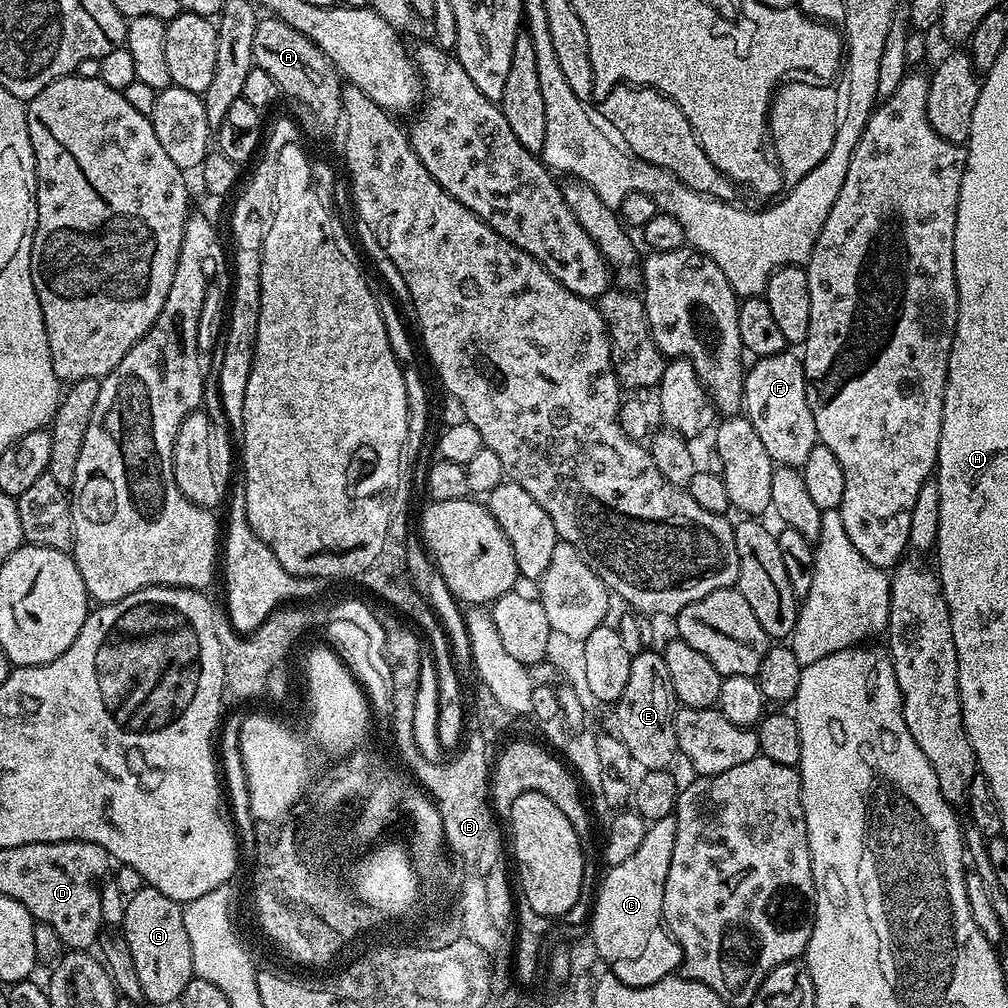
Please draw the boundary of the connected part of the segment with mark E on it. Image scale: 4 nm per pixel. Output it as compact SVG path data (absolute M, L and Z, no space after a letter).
M645 650L633 656L630 662L630 679L622 698L616 701L616 728L618 737L632 756L633 765L641 769L667 769L668 763L678 756L678 734L676 733L676 710L678 701L674 686L670 686L670 669L663 655L656 650Z

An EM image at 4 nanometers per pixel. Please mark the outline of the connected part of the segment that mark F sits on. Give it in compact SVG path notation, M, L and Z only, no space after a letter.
M792 350L778 354L761 356L751 361L744 374L744 407L743 415L747 416L750 426L758 433L762 446L766 446L766 454L770 454L773 465L786 468L800 468L806 462L810 450L817 444L814 414L810 414L810 406L806 398L806 378L804 377L804 361Z

